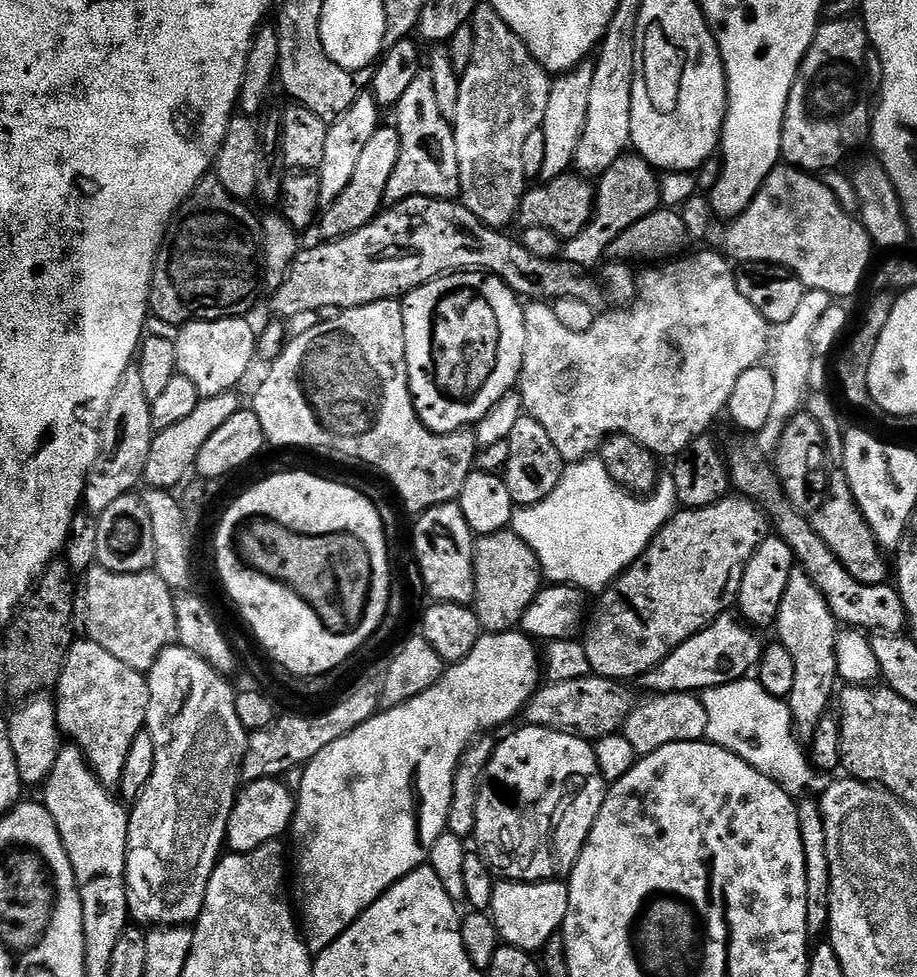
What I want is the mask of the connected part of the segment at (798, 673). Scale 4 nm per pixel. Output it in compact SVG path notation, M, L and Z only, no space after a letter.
M794 570L790 574L790 582L786 582L786 594L782 594L782 606L778 610L774 631L780 635L777 636L779 643L784 644L794 658L794 690L786 698L787 706L792 712L792 727L801 741L811 742L814 730L818 730L818 722L823 716L829 715L828 703L831 700L833 703L834 693L837 691L838 621L822 590L814 586L814 582L803 570Z

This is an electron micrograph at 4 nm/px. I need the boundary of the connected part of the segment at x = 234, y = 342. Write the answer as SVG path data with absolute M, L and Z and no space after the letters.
M235 316L221 320L191 320L175 333L176 349L178 350L179 375L190 378L198 394L217 396L239 389L244 375L252 368L252 359L258 356L258 332L252 329L251 319Z

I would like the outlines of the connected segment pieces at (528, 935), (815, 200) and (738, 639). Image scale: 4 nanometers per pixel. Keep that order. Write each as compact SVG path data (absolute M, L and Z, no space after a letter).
M504 880L496 885L490 915L504 944L513 944L515 948L536 954L555 932L557 935L563 929L567 909L567 883L560 880L543 882Z
M784 164L773 168L751 206L732 222L734 224L726 234L723 251L733 263L742 266L771 264L785 268L803 282L807 291L828 293L840 300L859 290L870 266L874 245L863 224L843 211L827 185L816 180L819 179Z
M721 614L712 624L707 624L702 631L686 638L658 666L651 668L646 675L639 677L648 694L662 692L690 692L703 694L708 688L717 688L745 679L748 672L760 663L760 655L765 650L765 641L755 636L757 633L739 615Z

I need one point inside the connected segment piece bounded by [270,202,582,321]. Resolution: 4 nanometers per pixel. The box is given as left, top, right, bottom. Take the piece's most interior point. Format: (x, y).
(399, 251)

